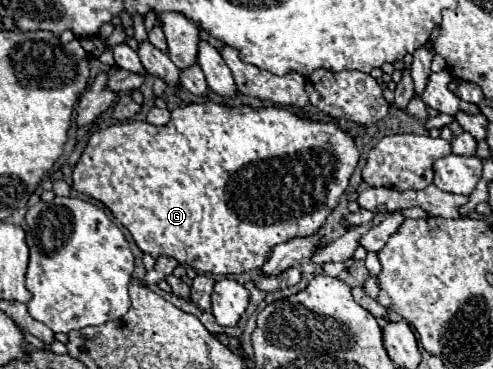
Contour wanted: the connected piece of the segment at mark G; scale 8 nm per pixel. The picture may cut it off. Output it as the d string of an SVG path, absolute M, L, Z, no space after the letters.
M200 102L200 104L186 104L178 106L172 112L172 120L166 126L152 126L148 122L118 122L114 126L108 126L104 130L98 130L90 136L78 164L74 166L72 172L72 188L84 194L86 198L92 198L100 204L104 204L112 216L132 234L134 242L144 254L150 254L152 258L160 254L174 256L180 264L188 264L190 268L206 274L242 274L252 268L262 268L264 262L270 258L272 248L288 242L290 238L296 236L310 236L314 234L328 214L336 208L340 196L348 188L350 176L354 168L358 166L360 152L352 140L352 136L342 130L334 122L320 122L320 120L310 120L302 118L288 108L282 106L266 106L266 108L252 108L252 106L240 106L232 108L226 104L216 104L216 102Z

